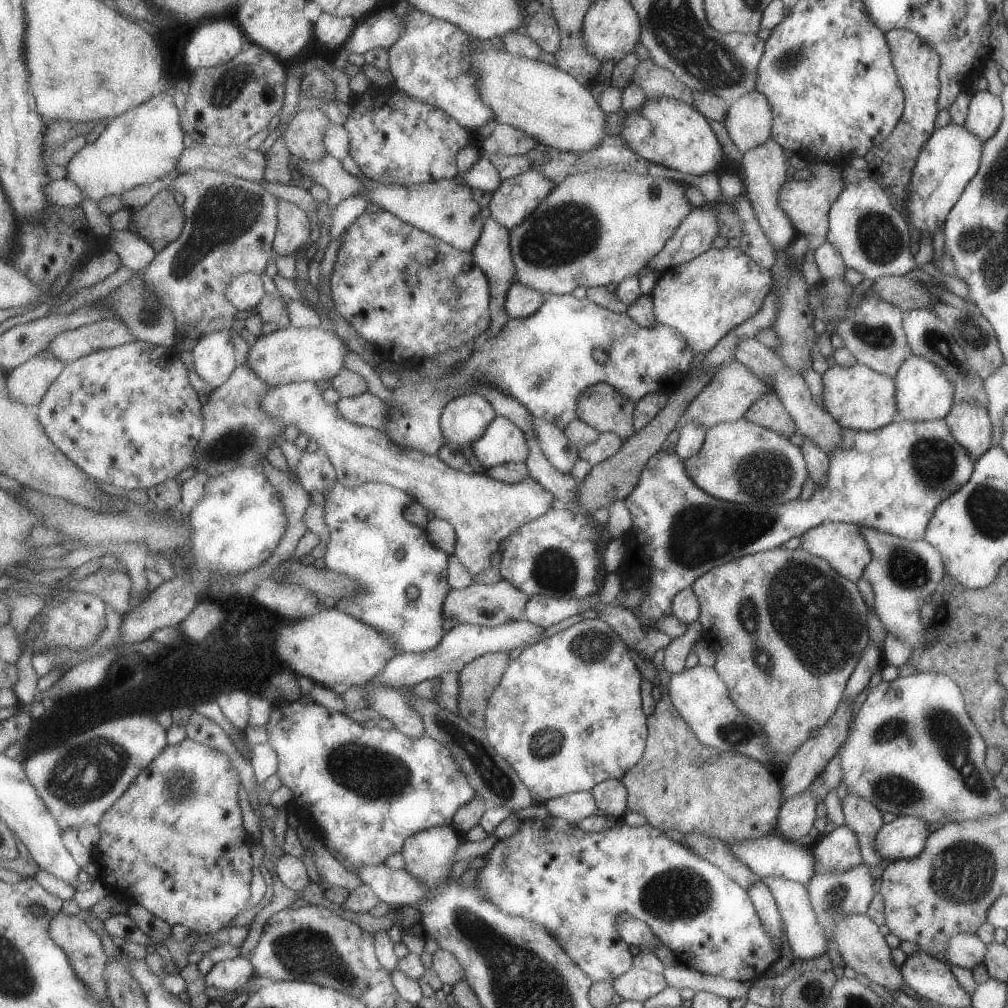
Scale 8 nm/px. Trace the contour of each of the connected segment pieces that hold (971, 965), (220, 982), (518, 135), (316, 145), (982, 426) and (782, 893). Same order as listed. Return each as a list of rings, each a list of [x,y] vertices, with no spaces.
[[[956,933],[947,946],[943,957],[950,964],[974,970],[984,964],[987,944],[976,934]]]
[[[240,956],[216,963],[206,980],[209,986],[237,992],[244,989],[256,971],[255,964],[250,959]]]
[[[496,123],[495,131],[483,142],[486,157],[495,155],[525,155],[540,143],[522,129],[510,124]]]
[[[304,109],[287,126],[287,146],[294,156],[307,161],[319,161],[328,156],[325,143],[332,126],[325,109]]]
[[[954,402],[944,419],[957,443],[968,451],[974,462],[994,446],[993,426],[986,409]]]
[[[766,875],[761,878],[761,881],[769,888],[769,891],[776,899],[785,924],[785,935],[788,937],[794,957],[810,960],[810,958],[816,958],[828,952],[825,930],[822,930],[822,927],[817,923],[816,913],[811,905],[806,885],[786,877],[779,877],[778,875]]]

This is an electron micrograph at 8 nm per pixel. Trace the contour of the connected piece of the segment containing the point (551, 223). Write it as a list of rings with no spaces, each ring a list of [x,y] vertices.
[[[594,169],[587,173],[570,175],[566,180],[556,186],[554,192],[544,200],[537,212],[525,221],[522,226],[516,227],[512,233],[512,250],[518,267],[517,280],[542,291],[546,296],[572,294],[580,286],[589,288],[606,287],[608,284],[620,284],[628,277],[638,275],[644,267],[648,266],[652,259],[664,248],[682,224],[683,220],[692,212],[694,208],[690,200],[686,197],[688,186],[684,186],[680,181],[669,179],[668,177],[653,177],[626,171],[616,171],[612,173]]]

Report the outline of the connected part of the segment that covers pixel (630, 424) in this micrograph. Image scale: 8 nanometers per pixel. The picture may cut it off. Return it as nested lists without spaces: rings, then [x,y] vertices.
[[[596,383],[582,393],[579,418],[600,433],[613,432],[625,441],[635,432],[635,404],[626,400],[612,385]]]

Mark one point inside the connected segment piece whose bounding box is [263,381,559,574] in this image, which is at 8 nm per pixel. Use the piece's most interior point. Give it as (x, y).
(485, 511)

